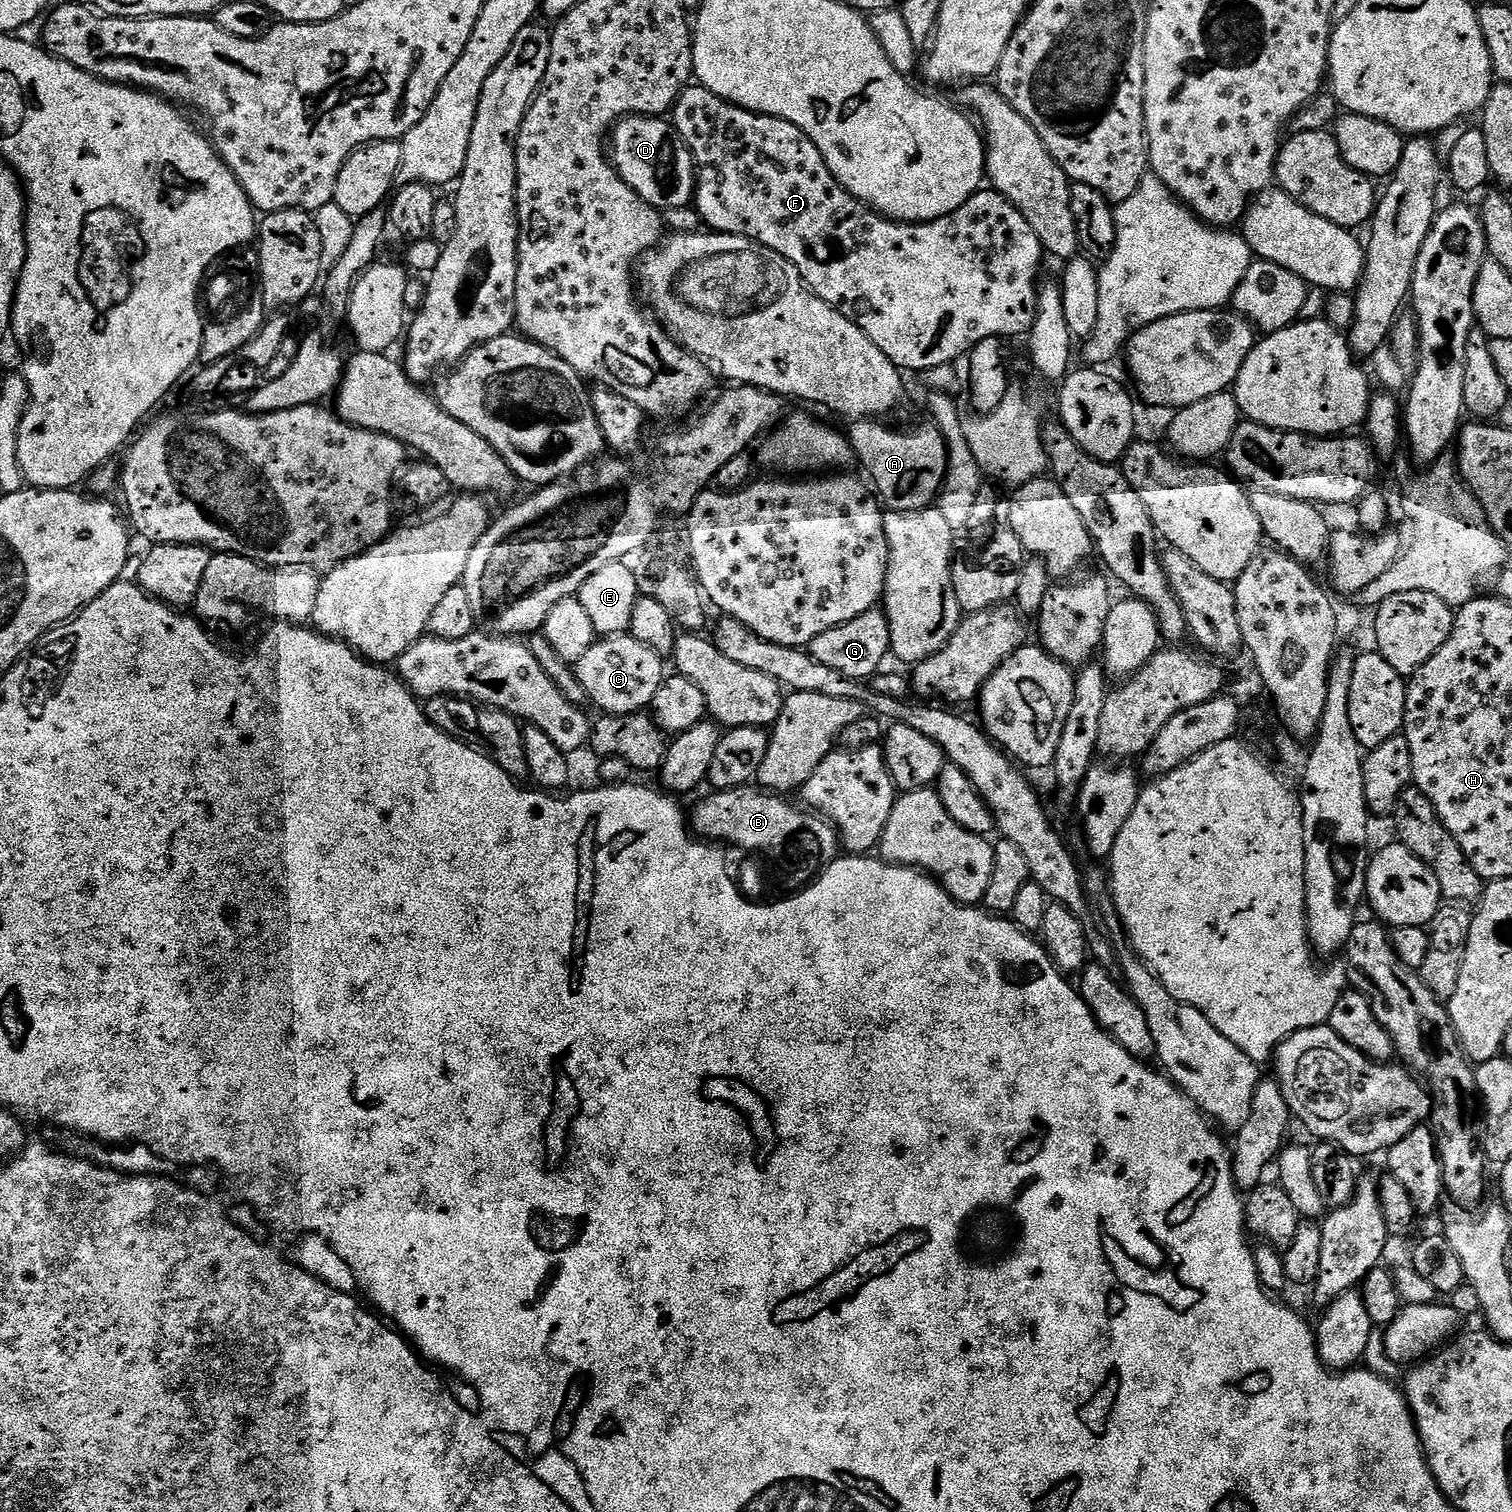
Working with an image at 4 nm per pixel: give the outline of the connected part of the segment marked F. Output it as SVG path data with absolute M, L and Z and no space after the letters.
M689 86L672 107L670 123L692 151L692 158L696 162L694 209L712 227L709 229L716 234L748 236L754 242L782 254L782 258L786 258L800 271L800 277L813 294L832 308L837 308L846 318L850 318L850 322L854 322L854 326L858 326L858 330L862 330L862 334L866 334L866 338L870 338L870 342L874 342L874 346L878 346L878 350L882 350L882 354L886 354L886 358L890 358L890 362L894 362L905 373L927 374L931 368L956 362L959 356L967 357L972 348L978 346L983 339L1005 338L1004 336L1024 338L1034 326L1040 297L1036 279L1040 276L1040 263L1046 260L1046 253L1040 245L1040 239L1030 230L1030 222L1026 222L1020 211L999 192L981 190L972 195L961 208L942 218L925 224L902 224L899 220L890 220L887 216L880 215L858 198L851 196L834 178L834 174L830 174L822 154L814 146L814 142L810 142L807 134L782 118L747 112L745 108L716 96L709 88Z

